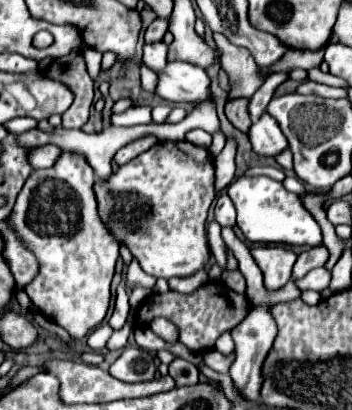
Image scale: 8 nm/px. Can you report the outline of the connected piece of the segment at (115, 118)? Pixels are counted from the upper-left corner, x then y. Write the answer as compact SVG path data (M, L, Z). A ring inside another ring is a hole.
M132 107L124 113L116 113L112 115L112 125L140 125L140 123L150 123L152 117L150 117L150 107Z

